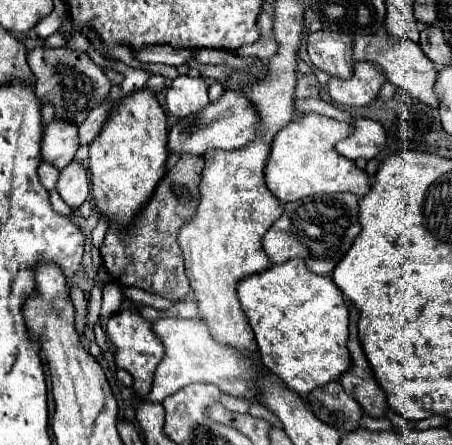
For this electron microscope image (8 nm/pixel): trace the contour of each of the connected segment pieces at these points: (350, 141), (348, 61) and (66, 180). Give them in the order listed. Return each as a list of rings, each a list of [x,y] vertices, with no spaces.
[[[355,120],[351,126],[353,126],[353,132],[345,140],[337,142],[335,150],[349,160],[375,158],[385,146],[383,126],[373,120]]]
[[[319,30],[307,36],[307,52],[311,62],[337,78],[351,78],[353,74],[353,46],[351,38],[343,32],[325,32]]]
[[[71,162],[61,170],[57,192],[71,210],[79,210],[79,206],[89,200],[89,178],[83,164]]]

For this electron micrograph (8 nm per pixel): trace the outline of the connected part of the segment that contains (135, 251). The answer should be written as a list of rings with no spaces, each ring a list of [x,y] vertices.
[[[183,156],[177,164],[161,178],[149,202],[139,214],[121,230],[115,222],[109,222],[109,230],[101,244],[101,258],[111,280],[121,286],[141,288],[149,294],[183,300],[189,292],[189,280],[183,268],[183,252],[177,244],[177,234],[185,222],[189,222],[199,204],[199,180],[203,172],[203,158]]]

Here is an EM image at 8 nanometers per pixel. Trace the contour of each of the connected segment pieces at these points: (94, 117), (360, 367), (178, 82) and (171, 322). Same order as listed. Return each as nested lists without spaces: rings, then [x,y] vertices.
[[[103,102],[99,108],[95,108],[87,114],[83,124],[79,124],[79,144],[81,146],[87,146],[99,134],[101,126],[107,118],[107,112],[109,112],[109,102]]]
[[[349,304],[349,356],[351,356],[351,366],[347,372],[341,374],[339,382],[343,384],[345,392],[353,396],[361,408],[373,416],[373,418],[383,418],[387,402],[385,402],[385,392],[379,388],[373,370],[365,358],[365,352],[361,348],[361,342],[357,338],[357,308]]]
[[[177,76],[167,90],[167,110],[175,118],[199,114],[207,104],[207,84],[203,78]]]
[[[159,318],[153,322],[153,332],[163,342],[165,358],[155,370],[155,382],[147,400],[163,402],[167,396],[189,384],[205,382],[219,386],[225,394],[241,396],[253,402],[255,378],[259,376],[263,366],[247,358],[241,350],[215,342],[215,338],[211,338],[211,332],[207,330],[207,324],[201,318]]]

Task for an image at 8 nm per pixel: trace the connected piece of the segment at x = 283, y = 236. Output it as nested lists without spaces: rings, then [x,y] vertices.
[[[351,192],[309,196],[299,202],[287,202],[279,220],[271,224],[263,236],[263,250],[273,264],[303,258],[307,268],[315,274],[331,274],[339,260],[347,254],[355,238],[359,236],[359,198]]]

